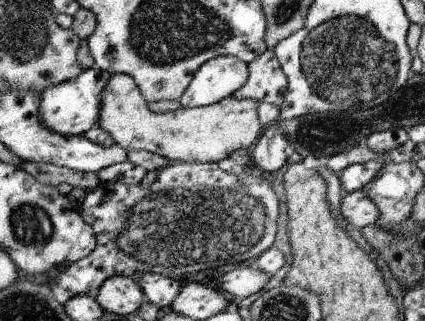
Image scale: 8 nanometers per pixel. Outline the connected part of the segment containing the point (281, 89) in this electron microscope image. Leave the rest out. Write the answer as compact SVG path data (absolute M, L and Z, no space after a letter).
M267 49L261 53L248 64L248 68L249 77L246 83L232 96L239 100L268 102L279 107L287 92L288 80L273 50Z

